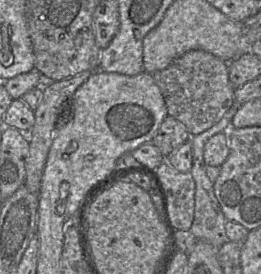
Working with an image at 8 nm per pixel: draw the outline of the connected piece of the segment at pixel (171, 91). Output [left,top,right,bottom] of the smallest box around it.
[152,50,235,136]

